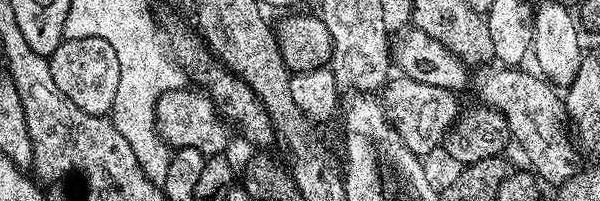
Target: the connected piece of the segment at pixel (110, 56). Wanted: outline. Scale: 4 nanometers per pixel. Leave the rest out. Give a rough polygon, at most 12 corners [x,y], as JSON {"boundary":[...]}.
{"boundary":[[69,38],[49,56],[53,80],[81,112],[110,115],[117,52]]}

